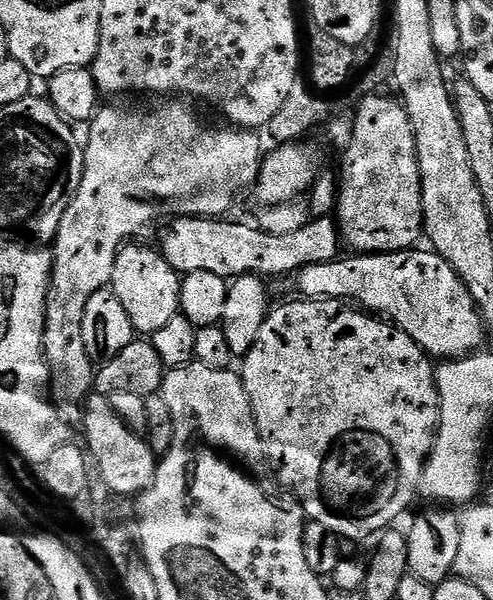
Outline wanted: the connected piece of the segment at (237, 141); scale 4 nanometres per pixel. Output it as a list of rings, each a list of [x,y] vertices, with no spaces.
[[[167,99],[164,105],[159,105],[156,109],[106,109],[100,108],[96,112],[93,120],[90,122],[91,134],[85,137],[85,148],[83,150],[83,178],[75,192],[75,198],[69,203],[65,215],[61,219],[61,227],[57,231],[53,242],[53,264],[51,267],[51,281],[47,284],[47,298],[45,299],[45,331],[43,332],[43,350],[45,359],[49,367],[51,383],[49,386],[49,396],[55,410],[58,411],[59,417],[66,425],[72,427],[82,426],[83,423],[83,405],[87,398],[91,396],[95,387],[95,374],[97,372],[96,362],[92,361],[89,351],[85,351],[85,303],[99,289],[108,288],[111,284],[113,267],[115,260],[122,246],[128,244],[138,235],[142,229],[150,227],[154,221],[162,222],[164,219],[174,219],[177,217],[213,217],[223,219],[228,216],[227,213],[235,205],[235,200],[243,192],[250,190],[255,181],[259,178],[259,169],[263,165],[265,148],[259,142],[260,134],[249,129],[240,129],[238,127],[226,127],[227,129],[214,129],[211,125],[206,125],[189,106],[188,102],[183,99]]]

